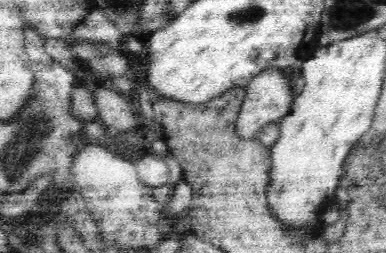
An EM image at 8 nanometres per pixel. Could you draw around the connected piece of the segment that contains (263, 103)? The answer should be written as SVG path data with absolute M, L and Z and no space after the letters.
M267 68L256 76L246 87L245 98L242 102L236 120L236 133L240 139L256 139L259 130L269 122L286 116L293 105L293 80L289 78L287 69Z

